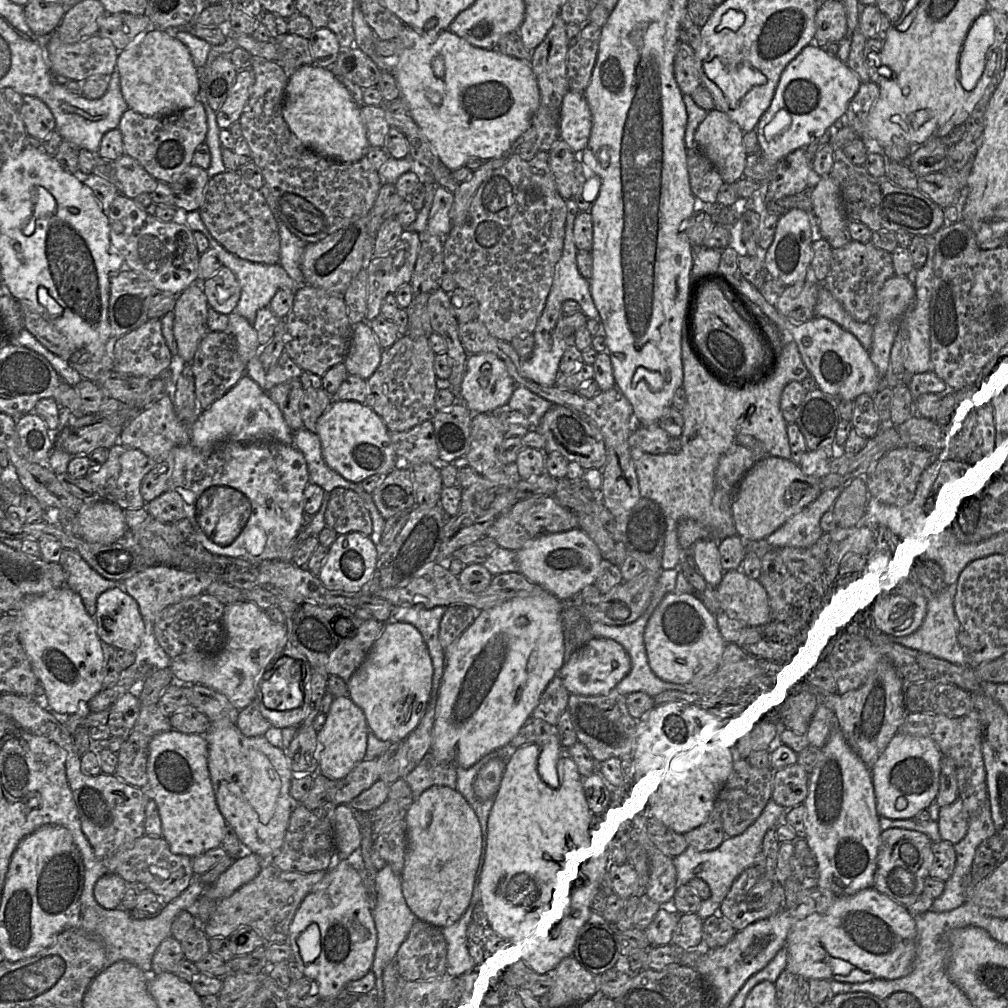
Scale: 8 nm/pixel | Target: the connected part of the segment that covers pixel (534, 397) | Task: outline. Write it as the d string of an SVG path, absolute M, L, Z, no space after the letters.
M518 385L513 391L508 406L512 410L523 413L529 420L531 428L537 428L541 418L553 404L527 387Z

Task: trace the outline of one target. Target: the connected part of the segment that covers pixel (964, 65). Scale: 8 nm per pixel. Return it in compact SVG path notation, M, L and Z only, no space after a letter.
M986 13L980 15L968 31L959 58L959 79L966 91L972 91L985 67L986 54L994 42L995 25Z

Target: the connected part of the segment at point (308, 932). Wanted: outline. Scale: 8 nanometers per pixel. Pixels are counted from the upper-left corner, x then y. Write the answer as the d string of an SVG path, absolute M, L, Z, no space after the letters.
M336 859L325 877L303 899L290 924L288 944L304 977L319 985L322 999L337 998L347 984L362 979L371 971L377 930L353 859Z

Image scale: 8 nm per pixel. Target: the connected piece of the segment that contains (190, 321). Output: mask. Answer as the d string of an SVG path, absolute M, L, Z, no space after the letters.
M194 282L181 292L173 308L173 334L177 344L177 356L190 363L200 341L208 332L208 302L202 282Z

